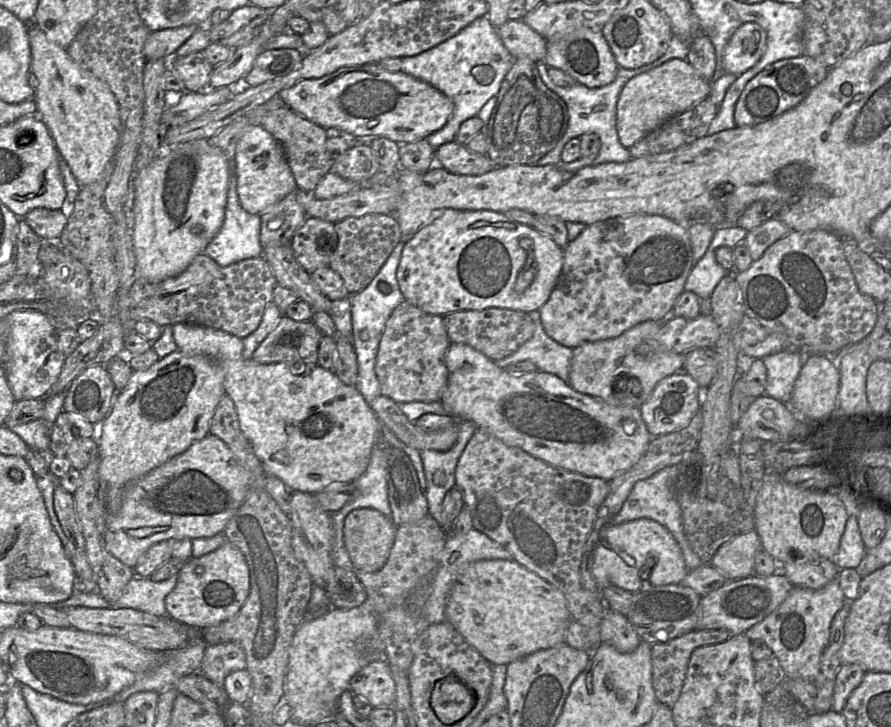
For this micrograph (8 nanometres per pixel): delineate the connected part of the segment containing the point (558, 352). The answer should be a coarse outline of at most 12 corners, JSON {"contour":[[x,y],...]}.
{"contour":[[539,310],[529,312],[532,337],[496,361],[506,369],[530,361],[539,371],[565,379],[573,349],[545,333]]}

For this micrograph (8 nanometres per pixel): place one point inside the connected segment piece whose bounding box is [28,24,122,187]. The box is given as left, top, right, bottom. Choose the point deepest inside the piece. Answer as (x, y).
(82, 114)

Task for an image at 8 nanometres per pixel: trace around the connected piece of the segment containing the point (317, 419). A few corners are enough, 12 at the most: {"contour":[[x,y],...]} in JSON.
{"contour":[[173,324],[221,364],[266,474],[316,494],[366,471],[382,424],[333,371],[243,357]]}

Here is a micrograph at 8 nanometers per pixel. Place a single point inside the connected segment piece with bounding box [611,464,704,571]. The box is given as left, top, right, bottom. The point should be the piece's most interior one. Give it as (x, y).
(654, 498)

